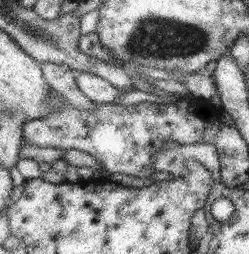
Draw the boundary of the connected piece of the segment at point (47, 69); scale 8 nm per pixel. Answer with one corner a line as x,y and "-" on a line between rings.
44,63
41,65
42,77
46,85
62,96
64,103
78,110
94,110
92,101
86,99
85,95
76,87
74,72
66,65

